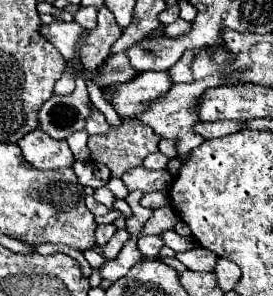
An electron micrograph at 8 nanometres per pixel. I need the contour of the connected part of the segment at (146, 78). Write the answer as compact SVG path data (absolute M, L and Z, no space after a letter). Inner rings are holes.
M167 71L139 73L129 83L113 85L113 107L121 117L135 117L145 111L151 101L165 95L171 85L173 81Z

